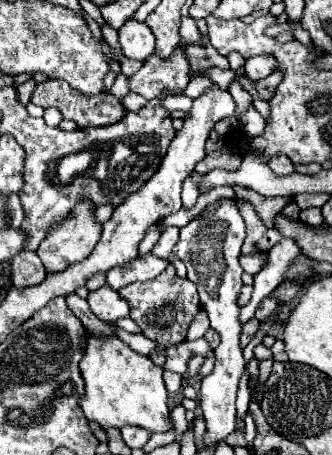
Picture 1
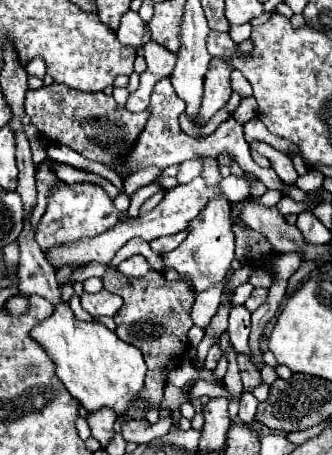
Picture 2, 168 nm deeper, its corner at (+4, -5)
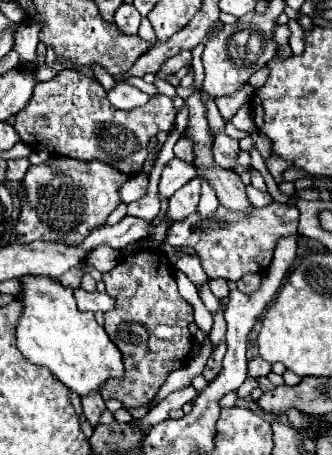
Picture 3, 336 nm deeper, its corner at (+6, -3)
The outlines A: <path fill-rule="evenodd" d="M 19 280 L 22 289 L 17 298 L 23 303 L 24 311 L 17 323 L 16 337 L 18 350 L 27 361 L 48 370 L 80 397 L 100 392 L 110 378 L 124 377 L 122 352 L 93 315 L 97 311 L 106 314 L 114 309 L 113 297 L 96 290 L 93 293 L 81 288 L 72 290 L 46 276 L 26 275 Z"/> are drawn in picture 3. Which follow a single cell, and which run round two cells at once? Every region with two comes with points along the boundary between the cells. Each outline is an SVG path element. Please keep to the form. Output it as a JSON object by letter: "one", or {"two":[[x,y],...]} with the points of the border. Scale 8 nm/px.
{"A":{"two":[[73,290],[72,293],[76,306],[80,310],[89,311],[92,314]]}}

